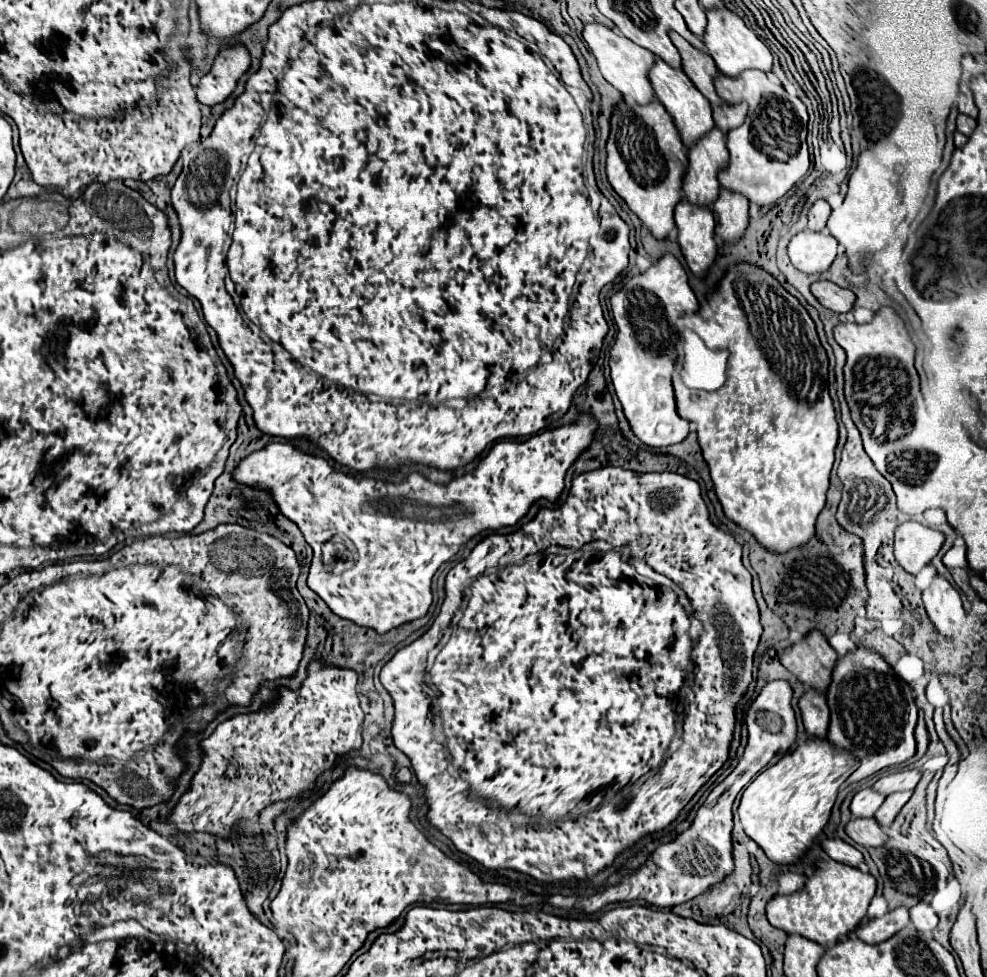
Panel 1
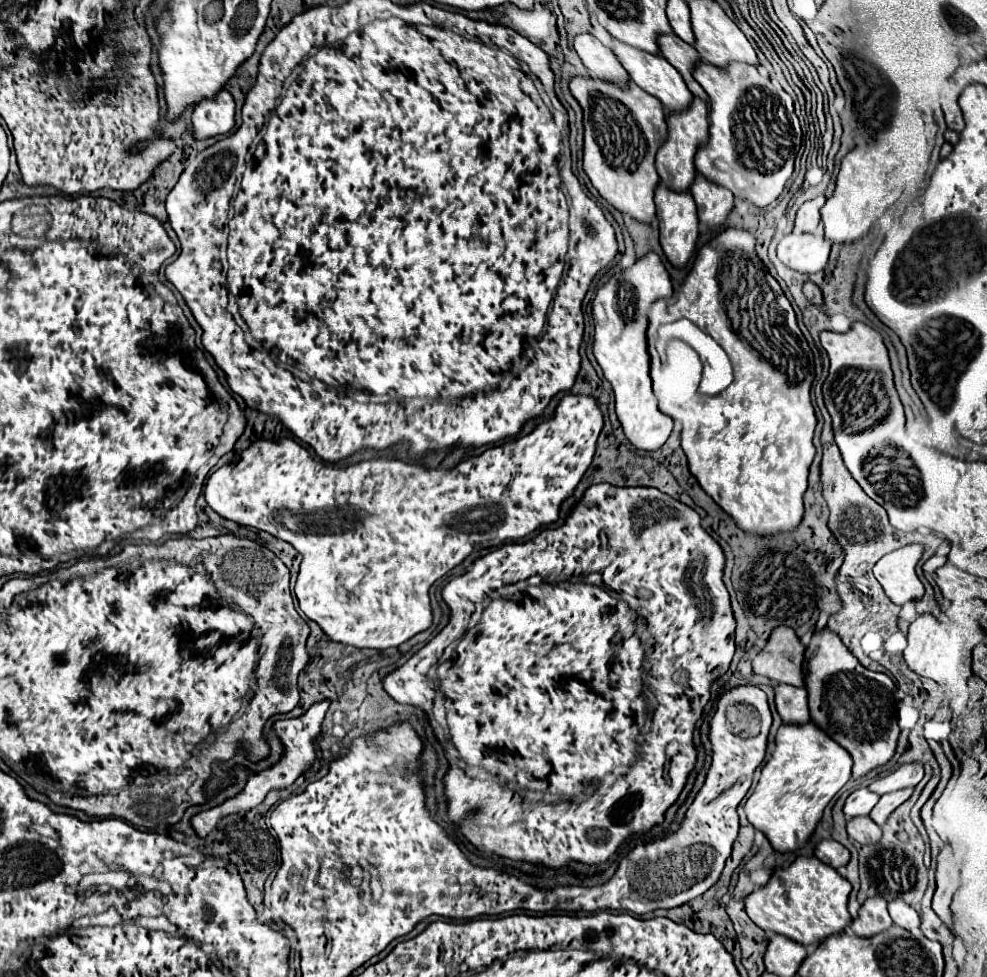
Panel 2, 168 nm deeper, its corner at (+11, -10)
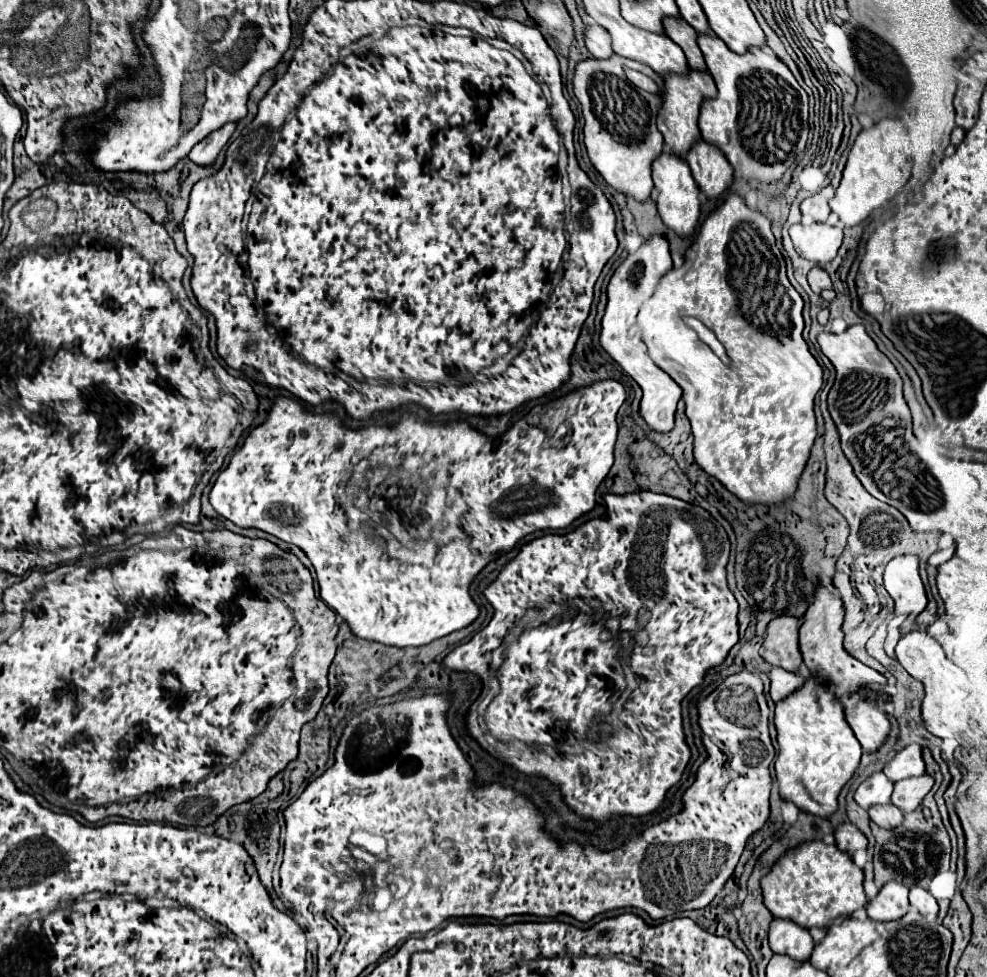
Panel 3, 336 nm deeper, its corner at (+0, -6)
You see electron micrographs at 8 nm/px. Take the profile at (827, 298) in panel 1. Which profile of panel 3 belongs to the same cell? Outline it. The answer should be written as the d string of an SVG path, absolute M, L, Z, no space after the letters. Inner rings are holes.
M815 265L811 271L809 271L809 285L813 289L813 293L821 293L823 289L831 289L833 283L831 283L831 277L825 269L821 269L819 265Z

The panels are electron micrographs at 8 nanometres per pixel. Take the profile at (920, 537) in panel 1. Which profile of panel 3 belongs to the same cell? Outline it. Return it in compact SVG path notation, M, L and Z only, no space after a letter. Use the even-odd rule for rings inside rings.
M899 555L885 569L885 589L895 599L895 615L919 615L927 607L927 593L919 577L919 559Z

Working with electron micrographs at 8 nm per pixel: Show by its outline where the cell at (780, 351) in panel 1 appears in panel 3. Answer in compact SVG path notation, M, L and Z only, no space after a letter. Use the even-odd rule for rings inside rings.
M729 193L729 197L707 215L707 219L701 223L691 247L685 251L683 257L683 265L679 269L671 269L667 275L663 275L663 279L659 279L655 293L649 301L643 303L643 307L639 309L637 321L641 325L643 331L643 341L649 349L651 359L671 375L671 379L683 389L685 393L685 405L687 405L687 417L691 421L693 427L693 435L695 435L695 461L697 465L707 473L713 475L717 481L721 481L733 495L737 495L741 501L745 503L781 503L787 497L791 497L797 489L797 479L805 469L805 463L809 459L809 451L813 447L813 441L817 437L817 429L815 429L815 411L813 411L813 401L815 395L819 393L821 385L823 385L823 377L821 377L821 367L815 361L815 357L809 353L807 343L801 337L803 331L803 317L801 317L801 309L803 309L803 299L801 295L793 289L793 285L787 279L785 273L785 259L781 255L781 251L775 245L775 237L771 233L771 221L759 213L753 211L745 205L745 201L737 195L737 193ZM683 317L695 317L699 319L705 327L709 327L715 337L725 345L725 351L731 359L729 365L723 365L723 361L697 337L697 333L693 329L689 329L689 325L685 325Z

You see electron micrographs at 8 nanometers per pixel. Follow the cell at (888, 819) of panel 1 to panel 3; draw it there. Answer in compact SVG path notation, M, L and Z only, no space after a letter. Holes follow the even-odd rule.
M919 775L919 777L903 779L903 781L895 783L891 803L897 805L905 813L915 811L919 807L919 803L923 801L923 797L931 791L931 787L933 787L931 775Z

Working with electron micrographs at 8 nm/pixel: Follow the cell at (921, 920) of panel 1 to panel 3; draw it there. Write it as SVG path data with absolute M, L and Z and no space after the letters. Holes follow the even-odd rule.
M911 887L909 901L911 901L911 907L915 911L919 911L921 915L925 915L925 917L937 917L939 905L937 905L935 897L927 889L923 889L923 887Z

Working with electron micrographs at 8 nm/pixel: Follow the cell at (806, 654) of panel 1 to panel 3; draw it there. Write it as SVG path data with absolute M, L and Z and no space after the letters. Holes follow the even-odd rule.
M781 615L773 619L767 627L767 637L761 647L761 657L771 663L773 667L783 667L791 673L797 673L803 665L801 651L799 651L799 627L801 619L791 615Z

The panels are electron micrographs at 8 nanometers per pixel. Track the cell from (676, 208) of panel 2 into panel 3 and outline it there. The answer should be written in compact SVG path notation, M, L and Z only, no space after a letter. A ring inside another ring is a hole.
M661 153L653 161L653 183L657 193L657 209L667 227L671 227L677 235L689 237L697 223L699 223L699 187L689 171L689 165L683 157L677 157L675 153Z

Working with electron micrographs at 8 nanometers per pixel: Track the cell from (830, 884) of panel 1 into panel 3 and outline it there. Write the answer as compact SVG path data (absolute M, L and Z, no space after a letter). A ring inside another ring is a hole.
M805 841L795 849L789 849L761 879L761 889L763 903L773 917L795 919L795 923L805 929L825 927L835 919L851 917L867 903L863 891L863 871L847 853L823 841Z

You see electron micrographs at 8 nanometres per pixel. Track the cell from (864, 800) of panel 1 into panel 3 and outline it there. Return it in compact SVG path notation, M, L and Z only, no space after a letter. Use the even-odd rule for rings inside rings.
M877 771L869 775L855 791L855 801L861 807L871 807L871 805L885 805L891 801L893 793L893 783L883 775L883 771Z

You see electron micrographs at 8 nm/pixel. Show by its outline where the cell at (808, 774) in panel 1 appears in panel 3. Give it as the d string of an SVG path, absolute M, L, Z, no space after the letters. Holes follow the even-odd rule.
M805 673L805 683L795 693L775 703L775 729L779 743L775 771L781 797L785 801L793 801L801 811L829 817L835 813L837 795L859 767L863 753L845 721L845 711L833 685Z

